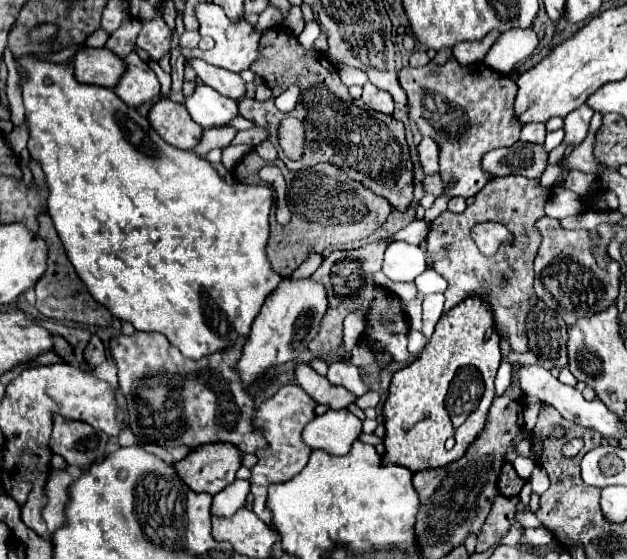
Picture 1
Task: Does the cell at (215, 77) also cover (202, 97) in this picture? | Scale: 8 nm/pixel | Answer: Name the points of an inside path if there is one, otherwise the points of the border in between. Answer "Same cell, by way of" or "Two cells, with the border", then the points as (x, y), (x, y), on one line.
Two cells, with the border (203, 83), (217, 90), (219, 94), (222, 94), (227, 98), (232, 98), (235, 102), (238, 103)

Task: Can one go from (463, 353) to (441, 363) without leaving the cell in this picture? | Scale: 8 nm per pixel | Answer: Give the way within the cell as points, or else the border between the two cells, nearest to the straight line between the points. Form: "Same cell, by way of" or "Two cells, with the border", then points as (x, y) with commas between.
Same cell, by way of (450, 347)

